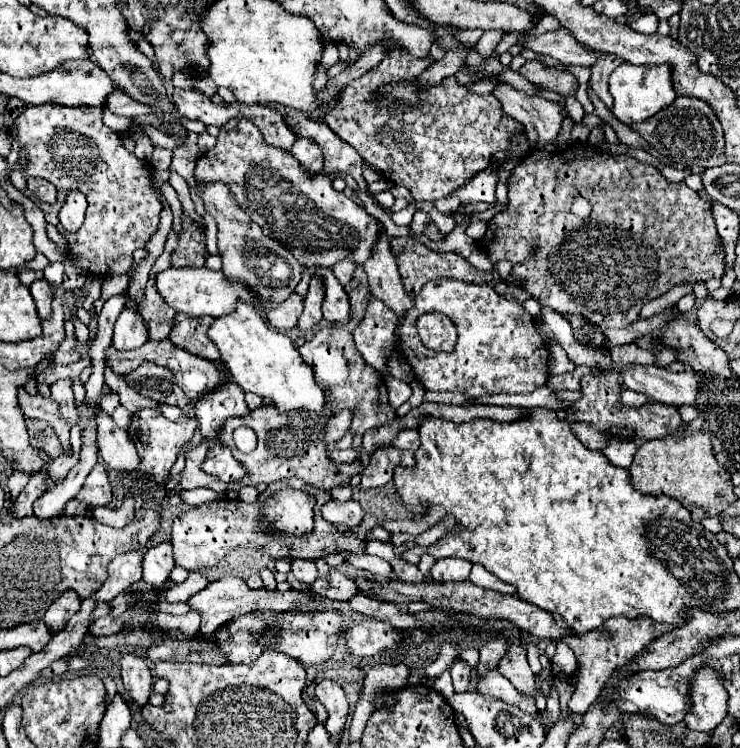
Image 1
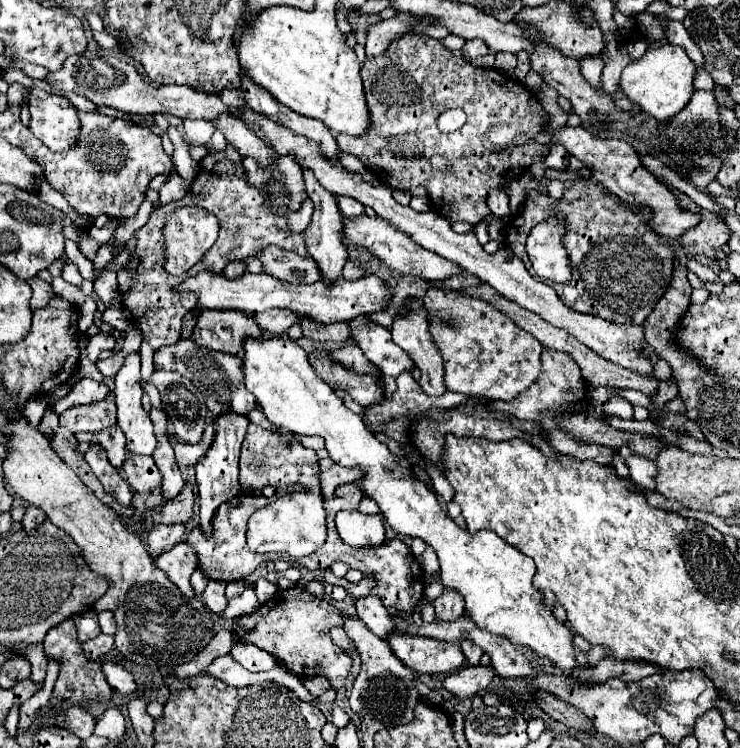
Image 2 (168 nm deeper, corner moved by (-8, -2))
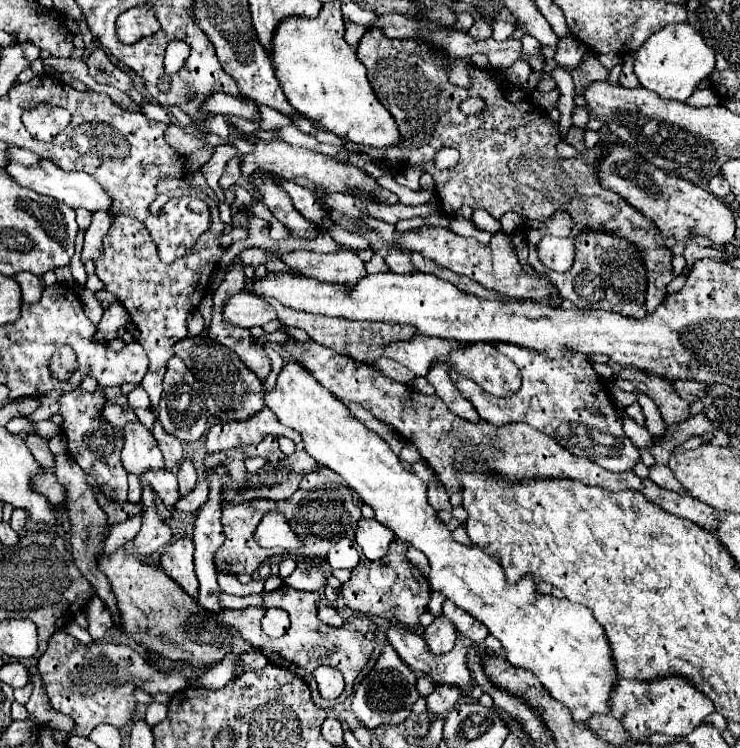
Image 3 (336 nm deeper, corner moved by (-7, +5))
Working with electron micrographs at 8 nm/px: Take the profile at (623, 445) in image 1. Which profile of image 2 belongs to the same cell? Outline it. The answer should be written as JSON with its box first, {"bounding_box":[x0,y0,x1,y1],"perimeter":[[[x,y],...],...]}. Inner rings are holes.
{"bounding_box":[626,455,658,491],"perimeter":[[[632,455],[628,461],[626,461],[628,469],[630,469],[630,479],[638,485],[638,487],[644,487],[644,489],[650,489],[650,491],[656,491],[656,475],[658,475],[658,467],[654,461],[648,461],[644,457],[638,457],[638,455]]]}

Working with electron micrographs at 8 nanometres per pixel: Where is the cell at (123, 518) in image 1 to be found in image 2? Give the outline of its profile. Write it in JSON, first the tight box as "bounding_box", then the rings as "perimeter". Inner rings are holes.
{"bounding_box":[124,455,162,493],"perimeter":[[[128,455],[124,463],[124,475],[134,493],[154,491],[156,487],[162,485],[162,473],[154,465],[152,457]]]}

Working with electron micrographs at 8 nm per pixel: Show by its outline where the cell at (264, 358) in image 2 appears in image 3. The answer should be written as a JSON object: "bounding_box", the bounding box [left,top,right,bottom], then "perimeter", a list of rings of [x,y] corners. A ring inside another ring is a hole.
{"bounding_box":[263,360,617,722],"perimeter":[[[289,360],[273,390],[263,392],[263,400],[273,410],[281,424],[297,430],[303,436],[305,450],[319,462],[337,472],[365,504],[375,510],[375,518],[391,528],[395,536],[421,550],[431,564],[431,590],[441,592],[459,608],[483,622],[489,632],[503,642],[507,660],[533,672],[539,682],[573,710],[574,720],[585,722],[593,712],[607,714],[607,698],[617,680],[617,670],[611,660],[611,650],[603,628],[593,618],[591,610],[559,600],[555,596],[537,594],[533,576],[523,576],[517,584],[505,580],[505,572],[497,558],[475,544],[461,544],[427,502],[425,482],[401,466],[399,456],[381,436],[365,428],[349,408],[323,388],[307,368]]]}

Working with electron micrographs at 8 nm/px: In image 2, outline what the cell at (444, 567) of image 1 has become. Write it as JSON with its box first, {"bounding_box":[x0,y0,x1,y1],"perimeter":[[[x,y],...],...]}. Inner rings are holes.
{"bounding_box":[432,589,464,621],"perimeter":[[[444,589],[444,593],[432,605],[436,609],[436,621],[456,621],[464,613],[462,597],[458,597],[456,591]]]}

